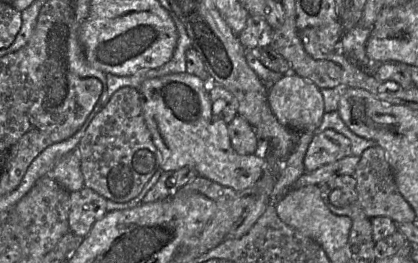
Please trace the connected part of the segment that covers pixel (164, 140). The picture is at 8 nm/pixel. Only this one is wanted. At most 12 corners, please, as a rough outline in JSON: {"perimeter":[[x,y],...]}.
{"perimeter":[[187,72],[138,88],[159,166],[237,191],[264,173]]}

